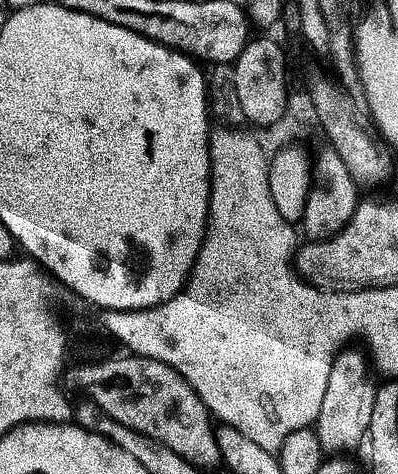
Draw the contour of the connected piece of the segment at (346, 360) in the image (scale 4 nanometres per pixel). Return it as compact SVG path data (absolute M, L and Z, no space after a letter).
M341 351L333 364L330 374L329 389L325 401L322 402L321 416L314 429L325 453L340 454L343 448L356 448L363 445L368 438L370 418L374 418L374 402L376 401L377 381L372 381L373 369L370 360L363 352Z

